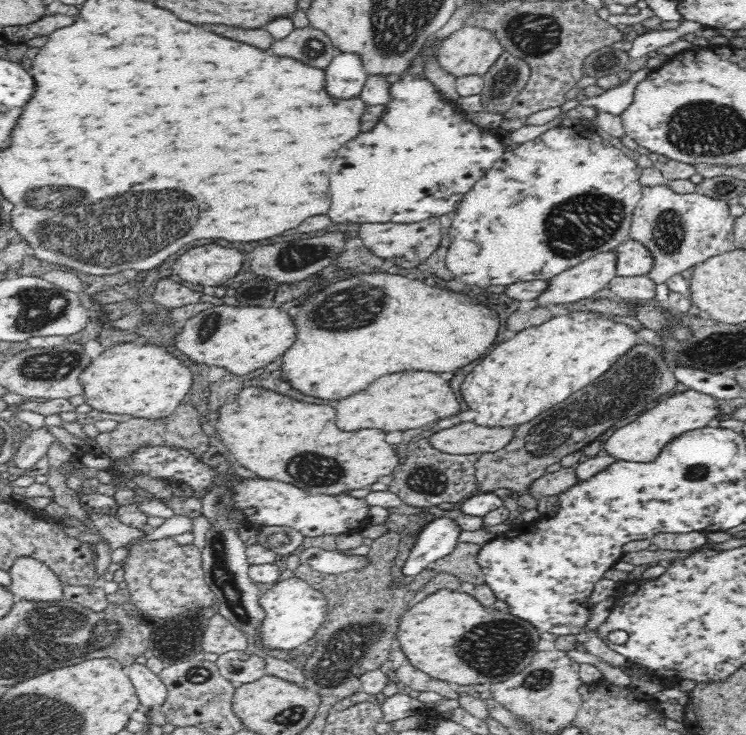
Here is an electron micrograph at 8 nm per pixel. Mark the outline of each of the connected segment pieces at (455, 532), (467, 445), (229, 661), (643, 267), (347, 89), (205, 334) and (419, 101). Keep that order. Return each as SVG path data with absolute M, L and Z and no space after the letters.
M439 516L427 522L417 534L418 541L403 566L403 573L414 577L430 563L452 554L461 532L457 520L451 516Z
M475 422L458 424L446 430L439 430L428 437L432 448L452 455L493 453L502 450L512 438L511 428L486 428Z
M228 651L218 655L215 665L228 682L250 684L266 675L263 658L246 651Z
M630 239L613 248L616 259L617 276L642 276L652 270L650 251L637 240Z
M338 54L324 70L326 92L334 100L352 100L361 96L367 74L357 54Z
M275 305L211 306L186 319L182 330L174 336L174 347L194 364L220 366L234 376L246 376L258 368L265 368L293 346L296 328L290 318L292 317L280 312Z
M408 74L393 81L389 86L389 97L376 126L346 142L334 158L330 174L332 206L327 214L333 223L412 224L455 212L466 192L505 152L504 143L496 131L468 121L464 115L467 112L440 93L424 75Z

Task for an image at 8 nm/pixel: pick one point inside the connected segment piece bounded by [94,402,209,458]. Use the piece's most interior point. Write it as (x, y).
(181, 429)

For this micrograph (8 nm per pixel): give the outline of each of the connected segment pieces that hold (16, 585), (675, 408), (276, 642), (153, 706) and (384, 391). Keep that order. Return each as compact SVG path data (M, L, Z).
M27 557L14 562L8 573L12 577L10 591L16 599L34 602L62 601L64 585L49 566Z
M690 389L672 397L666 396L660 398L654 409L643 413L634 422L617 428L602 445L615 462L654 462L674 437L686 431L704 428L710 418L716 417L716 410L720 410L716 399L700 391Z
M298 576L286 578L263 589L258 602L263 610L263 617L257 626L257 640L264 650L300 651L325 621L328 608L325 596Z
M129 665L124 667L132 681L139 706L145 710L161 710L166 702L167 688L159 676L150 672L146 665Z
M398 372L378 378L370 388L336 402L336 426L344 432L378 428L384 432L422 428L430 422L454 416L460 412L460 402L448 382L432 372Z

